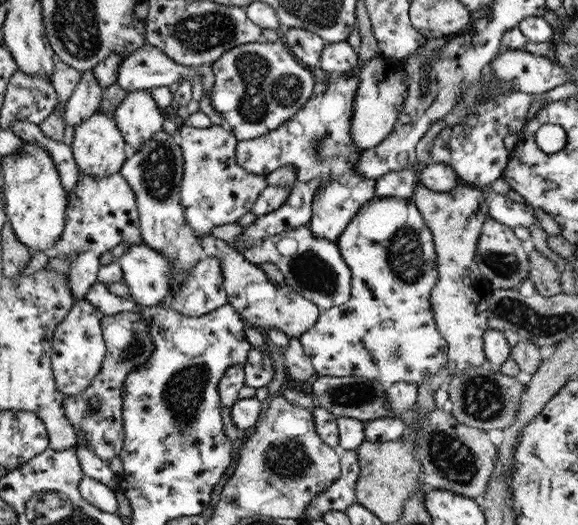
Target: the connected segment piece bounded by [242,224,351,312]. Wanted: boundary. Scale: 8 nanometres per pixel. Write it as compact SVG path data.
M307 224L270 236L242 252L245 260L260 265L271 262L281 270L285 284L318 305L324 312L343 305L351 298L351 270L348 269L335 241L314 237Z

